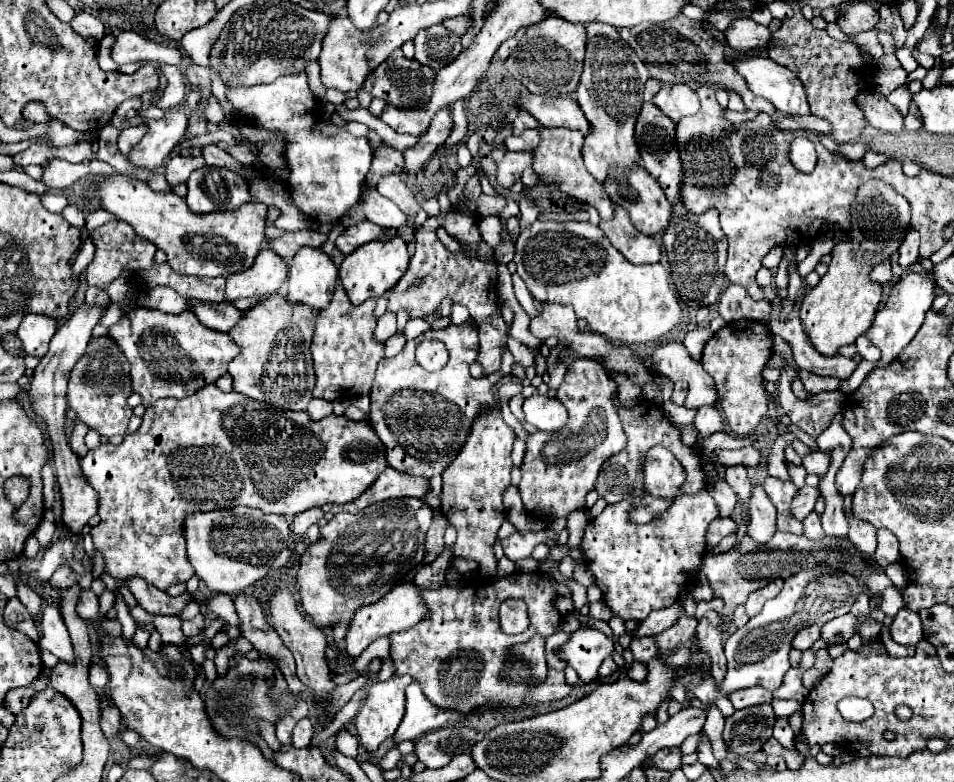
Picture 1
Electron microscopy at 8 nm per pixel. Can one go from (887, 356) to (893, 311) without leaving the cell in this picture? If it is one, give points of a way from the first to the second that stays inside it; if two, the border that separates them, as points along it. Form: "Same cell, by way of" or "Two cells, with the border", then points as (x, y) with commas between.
Same cell, by way of (897, 336)

